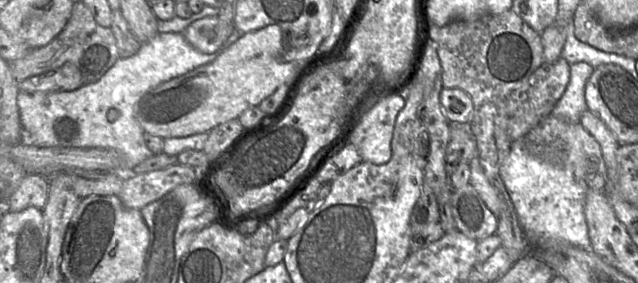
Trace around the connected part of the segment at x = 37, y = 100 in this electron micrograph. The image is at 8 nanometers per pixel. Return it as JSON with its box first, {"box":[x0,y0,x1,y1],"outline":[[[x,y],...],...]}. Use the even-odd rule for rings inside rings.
{"box":[17,28,243,179],"outline":[[[235,28],[232,35],[214,53],[206,54],[196,50],[185,39],[182,33],[158,33],[150,41],[143,43],[139,51],[128,58],[119,58],[115,64],[97,81],[83,84],[71,91],[61,92],[26,92],[19,90],[17,107],[24,131],[22,144],[37,147],[73,147],[73,148],[103,148],[118,152],[123,160],[123,167],[112,171],[124,179],[135,176],[134,167],[144,162],[154,154],[147,147],[144,131],[136,119],[136,106],[141,98],[149,91],[173,78],[182,76],[193,69],[213,62],[243,33]],[[111,110],[117,110],[119,117],[115,121],[109,120]]]}

